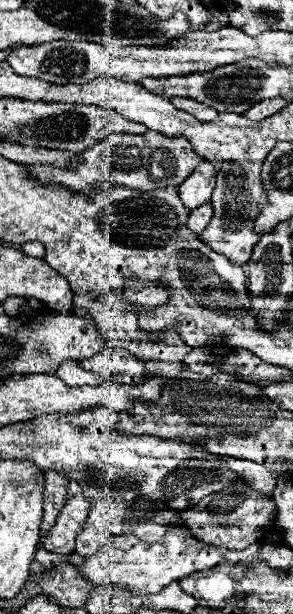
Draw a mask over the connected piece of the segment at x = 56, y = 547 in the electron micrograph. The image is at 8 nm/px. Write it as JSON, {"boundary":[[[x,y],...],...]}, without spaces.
{"boundary":[[[68,483],[68,495],[66,503],[60,511],[60,517],[54,523],[54,535],[60,543],[46,543],[44,537],[44,549],[52,553],[62,553],[62,555],[72,555],[74,553],[74,539],[82,531],[82,525],[88,515],[88,501],[82,495],[80,485]]]}

